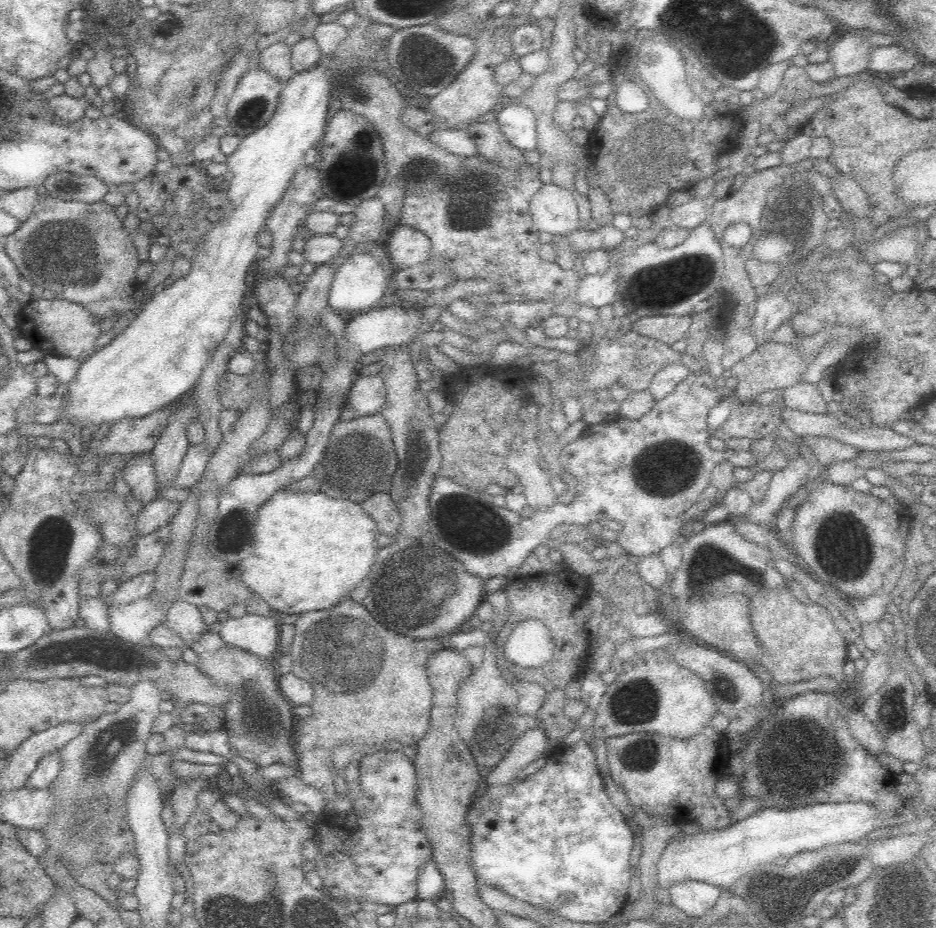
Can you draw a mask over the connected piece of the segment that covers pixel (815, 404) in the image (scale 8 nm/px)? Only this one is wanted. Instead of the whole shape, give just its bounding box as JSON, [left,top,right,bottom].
[778,382,827,417]

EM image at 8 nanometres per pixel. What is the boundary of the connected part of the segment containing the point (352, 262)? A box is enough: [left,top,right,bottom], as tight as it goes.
[329,253,389,314]

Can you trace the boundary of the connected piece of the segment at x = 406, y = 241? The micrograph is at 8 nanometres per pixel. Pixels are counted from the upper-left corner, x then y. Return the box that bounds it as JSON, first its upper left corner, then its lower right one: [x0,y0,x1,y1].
[384,223,430,269]

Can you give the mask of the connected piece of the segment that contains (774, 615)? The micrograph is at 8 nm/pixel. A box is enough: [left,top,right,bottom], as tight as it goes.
[749,587,849,690]

